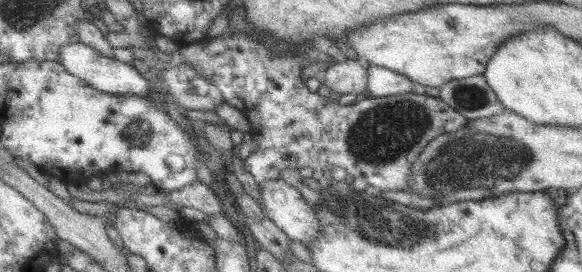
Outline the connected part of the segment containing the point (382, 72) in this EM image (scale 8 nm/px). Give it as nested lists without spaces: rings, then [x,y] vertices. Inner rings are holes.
[[[368,65],[369,97],[391,97],[419,91],[420,87],[413,79],[377,65]]]

